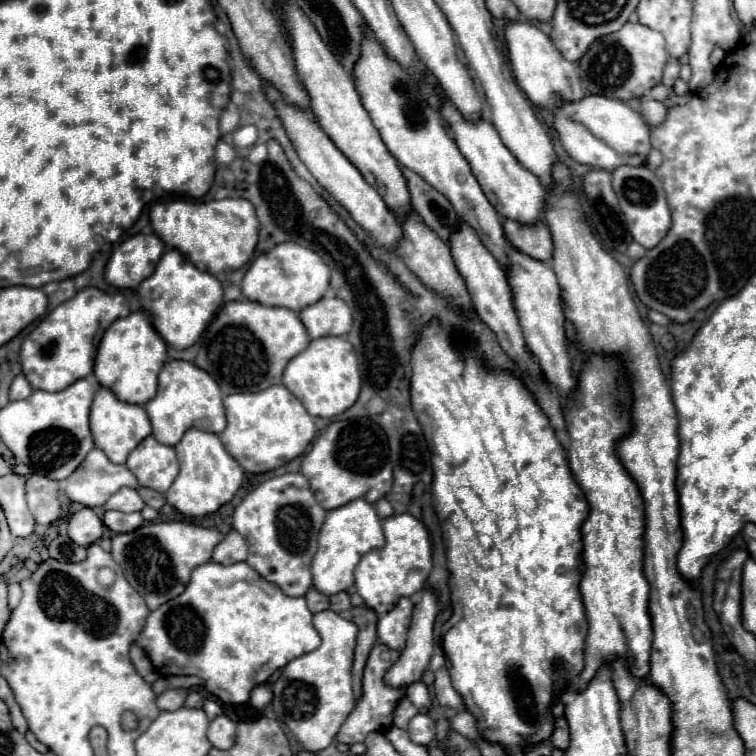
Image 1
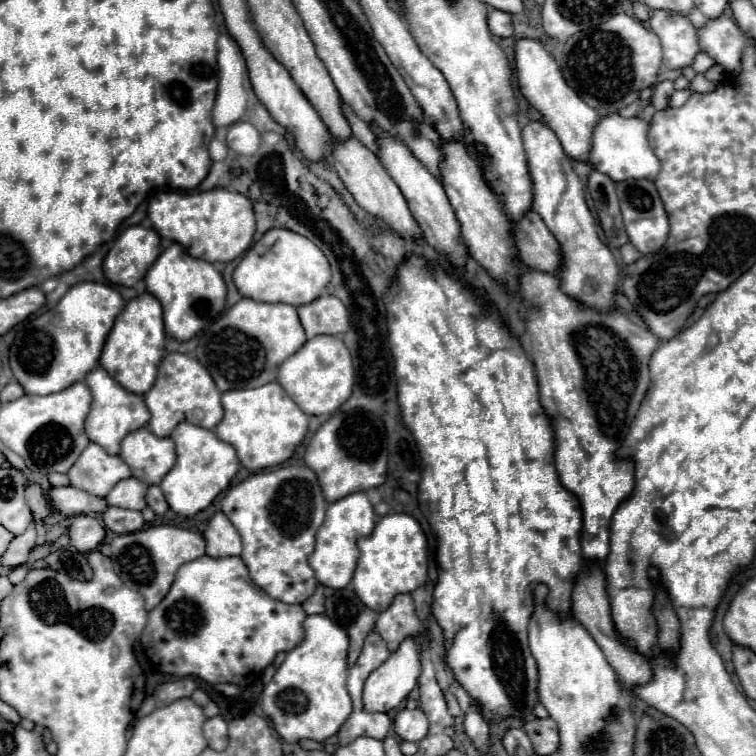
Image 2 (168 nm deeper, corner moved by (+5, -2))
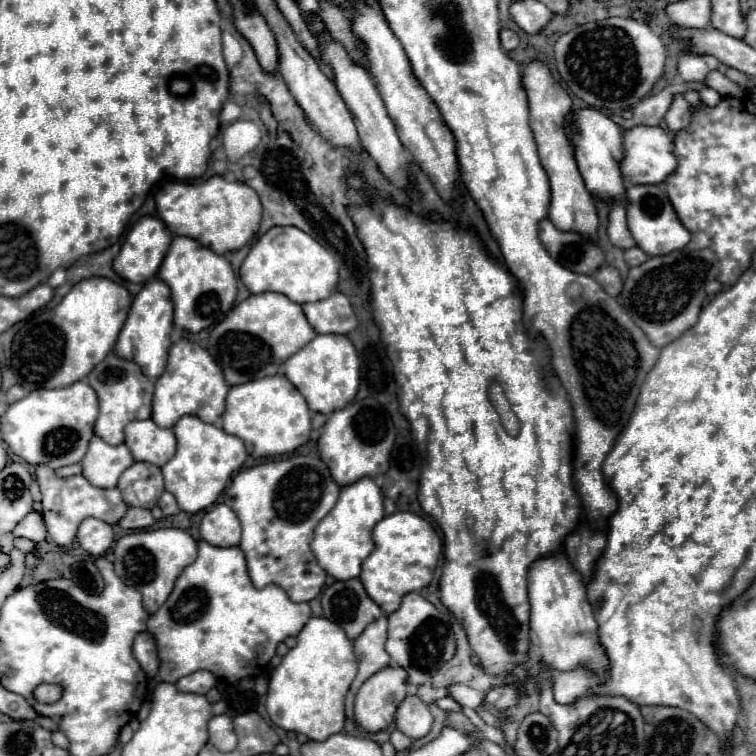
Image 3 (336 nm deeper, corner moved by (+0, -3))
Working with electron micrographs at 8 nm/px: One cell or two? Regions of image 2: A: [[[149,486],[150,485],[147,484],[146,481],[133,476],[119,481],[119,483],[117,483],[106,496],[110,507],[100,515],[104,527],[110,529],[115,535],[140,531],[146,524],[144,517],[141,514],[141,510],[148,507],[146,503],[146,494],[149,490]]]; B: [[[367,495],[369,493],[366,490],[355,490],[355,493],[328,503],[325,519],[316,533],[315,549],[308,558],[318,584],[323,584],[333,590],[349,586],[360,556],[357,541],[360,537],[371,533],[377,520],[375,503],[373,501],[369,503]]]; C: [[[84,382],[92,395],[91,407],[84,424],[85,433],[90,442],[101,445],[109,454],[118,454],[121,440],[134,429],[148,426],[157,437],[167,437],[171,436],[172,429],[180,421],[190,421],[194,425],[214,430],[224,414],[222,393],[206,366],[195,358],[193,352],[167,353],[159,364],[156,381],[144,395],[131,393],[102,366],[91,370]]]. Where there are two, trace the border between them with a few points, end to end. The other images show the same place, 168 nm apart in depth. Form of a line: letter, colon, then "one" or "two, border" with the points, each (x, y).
A: two, border (110, 506), (115, 505), (140, 511)
B: one
C: two, border (143, 395), (144, 403), (149, 413), (148, 425)

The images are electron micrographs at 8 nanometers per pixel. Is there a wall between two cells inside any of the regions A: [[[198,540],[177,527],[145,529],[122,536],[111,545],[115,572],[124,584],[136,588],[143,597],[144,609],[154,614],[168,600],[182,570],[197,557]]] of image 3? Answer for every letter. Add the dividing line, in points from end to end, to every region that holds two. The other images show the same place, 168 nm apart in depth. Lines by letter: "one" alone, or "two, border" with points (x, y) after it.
A: one

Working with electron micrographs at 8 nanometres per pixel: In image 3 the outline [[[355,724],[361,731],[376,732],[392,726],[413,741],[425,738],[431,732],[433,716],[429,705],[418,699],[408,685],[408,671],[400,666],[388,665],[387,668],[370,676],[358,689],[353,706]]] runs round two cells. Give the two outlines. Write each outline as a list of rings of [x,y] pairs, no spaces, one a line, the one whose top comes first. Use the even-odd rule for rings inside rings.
[[[388,665],[387,668],[370,676],[358,689],[353,706],[355,724],[361,731],[376,732],[394,726],[395,714],[398,706],[409,695],[411,688],[408,685],[408,671],[400,666]]]
[[[414,691],[398,706],[394,727],[413,741],[425,738],[431,732],[433,716],[429,705],[418,699]]]

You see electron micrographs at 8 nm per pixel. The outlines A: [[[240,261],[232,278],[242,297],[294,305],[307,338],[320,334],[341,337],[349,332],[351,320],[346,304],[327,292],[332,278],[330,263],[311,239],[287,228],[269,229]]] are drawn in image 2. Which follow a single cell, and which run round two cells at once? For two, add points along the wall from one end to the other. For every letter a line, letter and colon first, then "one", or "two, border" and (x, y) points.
A: two, border (327, 292), (311, 300), (296, 307)

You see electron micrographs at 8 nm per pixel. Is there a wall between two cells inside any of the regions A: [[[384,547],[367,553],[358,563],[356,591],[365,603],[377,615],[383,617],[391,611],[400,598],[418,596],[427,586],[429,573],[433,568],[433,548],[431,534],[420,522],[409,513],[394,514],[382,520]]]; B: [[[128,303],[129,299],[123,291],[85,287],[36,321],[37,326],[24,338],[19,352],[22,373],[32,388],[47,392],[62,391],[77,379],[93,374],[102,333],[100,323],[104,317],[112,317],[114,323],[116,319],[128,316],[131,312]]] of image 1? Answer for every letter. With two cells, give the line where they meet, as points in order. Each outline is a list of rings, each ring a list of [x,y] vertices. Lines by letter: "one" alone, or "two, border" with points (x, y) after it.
A: one
B: one

